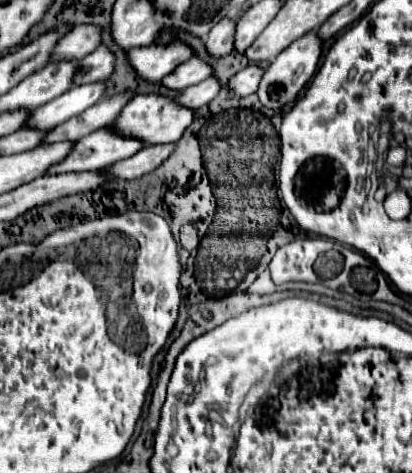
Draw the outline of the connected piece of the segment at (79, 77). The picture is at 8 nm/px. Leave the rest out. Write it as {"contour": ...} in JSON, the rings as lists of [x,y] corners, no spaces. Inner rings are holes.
{"contour":[[[99,45],[91,55],[81,59],[81,67],[75,75],[75,85],[109,79],[113,71],[115,71],[115,53],[111,53],[109,47]]]}

